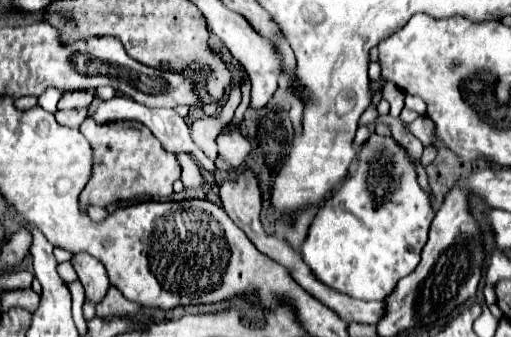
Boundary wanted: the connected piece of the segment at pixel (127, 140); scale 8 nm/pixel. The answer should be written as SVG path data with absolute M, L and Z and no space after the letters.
M92 118L84 120L80 132L90 140L94 148L94 172L90 182L80 194L80 204L114 206L118 200L130 200L134 196L166 198L172 194L172 184L180 178L180 164L174 154L164 152L156 136L136 120L118 120L108 124L96 124Z

